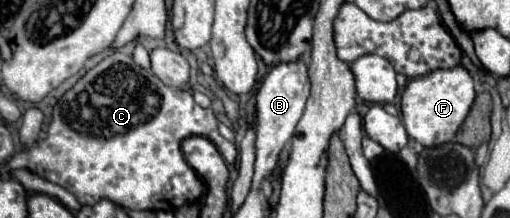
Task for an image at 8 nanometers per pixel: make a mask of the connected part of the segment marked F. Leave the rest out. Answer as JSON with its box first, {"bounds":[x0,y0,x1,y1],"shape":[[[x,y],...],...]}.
{"bounds":[401,65,475,147],"shape":[[[457,65],[453,69],[435,69],[425,77],[415,77],[407,83],[401,99],[401,117],[407,129],[407,135],[421,143],[423,147],[437,147],[451,143],[467,117],[475,99],[473,79],[465,67]]]}

